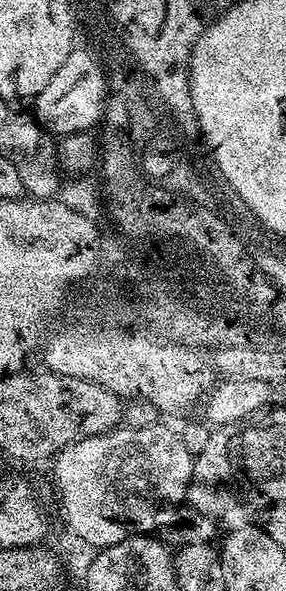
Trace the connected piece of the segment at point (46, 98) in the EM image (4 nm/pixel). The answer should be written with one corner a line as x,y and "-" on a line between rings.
73,48
65,58
52,80
45,84
34,99
36,121
48,132
57,136
86,133
94,129
101,121
108,97
107,74
101,62
80,48

